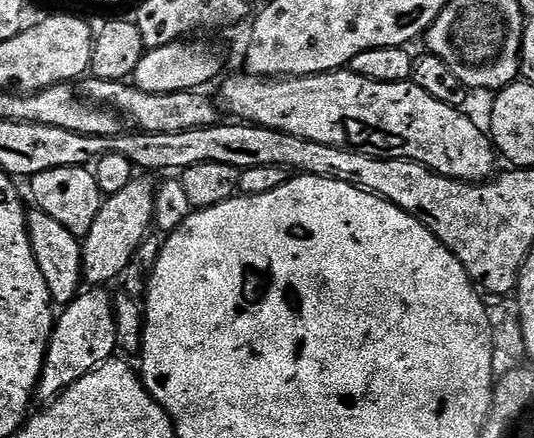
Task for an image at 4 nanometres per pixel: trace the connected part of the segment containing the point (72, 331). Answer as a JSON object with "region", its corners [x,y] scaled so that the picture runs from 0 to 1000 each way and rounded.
{"region":[[[176,651],[155,662],[133,692],[114,703],[101,733],[101,758],[86,799],[86,822],[71,863],[69,909],[99,916],[150,861],[172,852],[221,801],[213,685],[197,653]]]}

